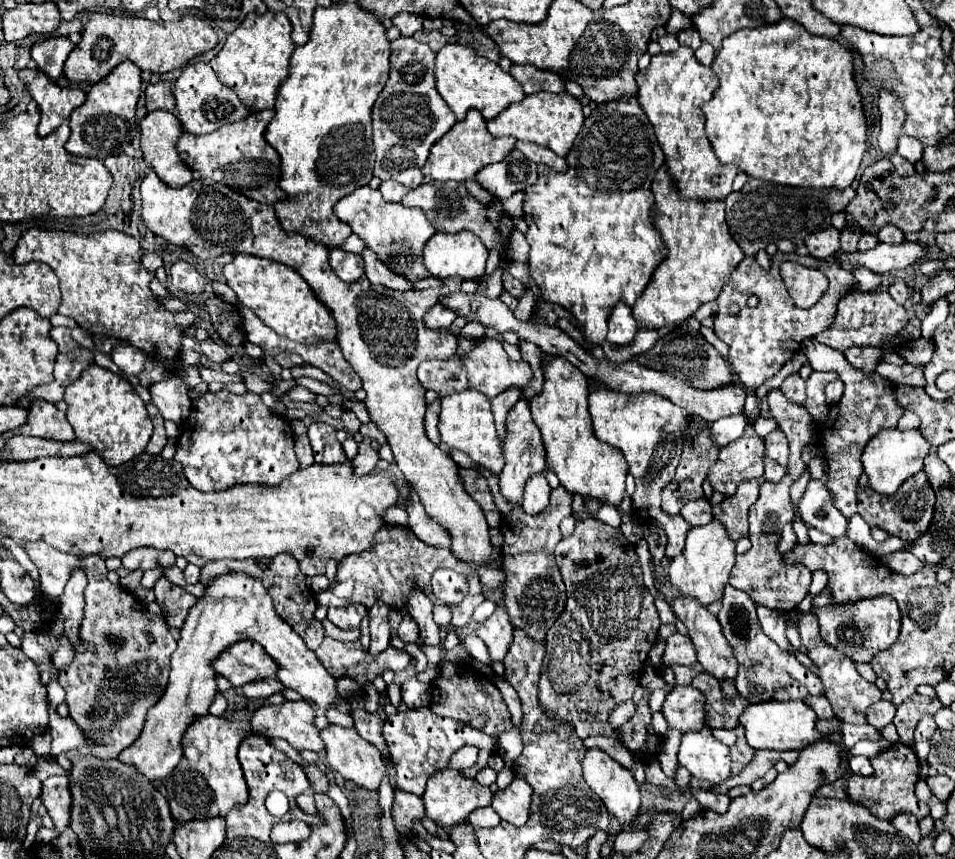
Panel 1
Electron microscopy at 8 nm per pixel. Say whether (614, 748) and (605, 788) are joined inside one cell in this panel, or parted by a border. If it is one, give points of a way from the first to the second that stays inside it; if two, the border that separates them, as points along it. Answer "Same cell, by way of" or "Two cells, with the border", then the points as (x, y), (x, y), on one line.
Two cells, with the border (587, 749), (600, 748), (604, 750), (609, 756), (612, 756), (612, 758), (633, 773), (634, 779), (640, 788)

